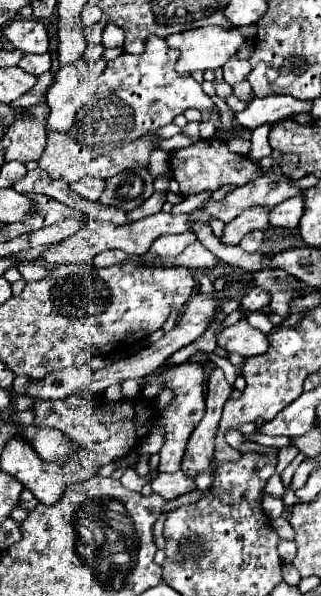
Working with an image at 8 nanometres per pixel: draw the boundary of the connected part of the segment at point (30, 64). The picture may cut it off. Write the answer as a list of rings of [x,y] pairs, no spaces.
[[[42,53],[42,55],[24,55],[18,65],[20,65],[24,71],[28,71],[28,73],[32,73],[32,75],[38,77],[38,75],[50,71],[52,61],[50,61],[50,55],[48,55],[48,53]]]

